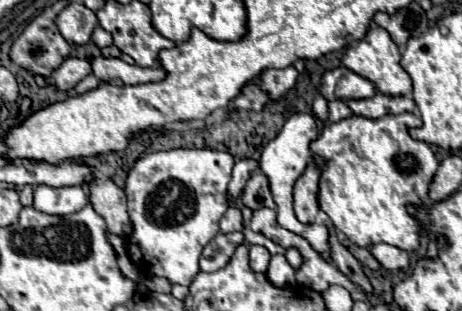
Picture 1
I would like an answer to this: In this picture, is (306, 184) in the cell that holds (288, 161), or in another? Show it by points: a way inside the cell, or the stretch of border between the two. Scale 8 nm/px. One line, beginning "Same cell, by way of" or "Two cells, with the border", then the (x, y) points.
Two cells, with the border (312, 162), (310, 165), (307, 165), (307, 169), (305, 169), (305, 172), (295, 183), (293, 189), (294, 212), (302, 224), (317, 223)

